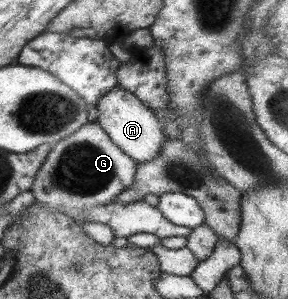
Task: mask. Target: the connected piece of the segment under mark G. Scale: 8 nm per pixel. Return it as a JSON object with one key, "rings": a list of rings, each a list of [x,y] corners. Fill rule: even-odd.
{"rings":[[[87,123],[51,145],[28,191],[34,194],[34,203],[42,207],[70,210],[89,209],[94,205],[106,207],[133,183],[135,163],[109,140],[100,126]]]}

